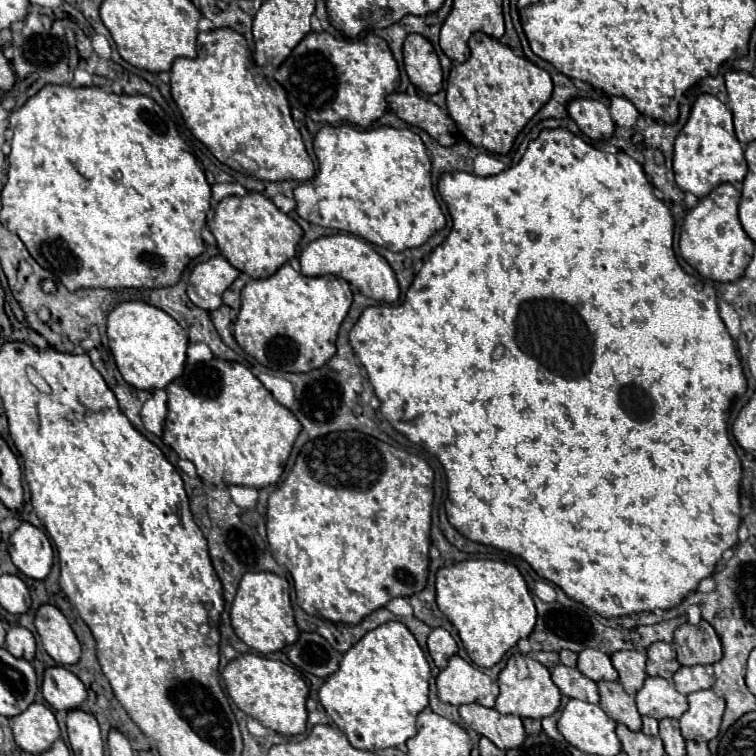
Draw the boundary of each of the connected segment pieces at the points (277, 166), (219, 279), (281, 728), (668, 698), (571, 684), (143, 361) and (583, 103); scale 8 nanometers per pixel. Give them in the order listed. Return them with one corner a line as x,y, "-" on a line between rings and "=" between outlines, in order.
232,28
200,32
198,56
176,58
170,76
172,98
186,126
222,164
270,182
304,182
314,176
314,164
292,118
286,92
279,83
256,72
242,34
=
214,256
192,268
188,280
188,298
202,310
216,310
222,304
222,292
238,278
238,270
222,256
=
242,654
236,660
228,662
228,666
222,672
222,678
236,706
254,720
258,720
262,726
286,736
302,734
306,730
308,686
302,680
298,668
280,660
270,660
266,656
=
648,676
642,690
636,694
636,706
640,714
662,718
680,718
688,710
688,700
682,696
674,682
=
558,664
552,670
552,680
560,688
560,692
568,698
578,698
586,702
598,702
598,688
596,682
586,678
578,668
568,668
564,664
=
120,302
106,318
106,334
122,378
138,390
154,392
166,388
184,370
188,332
156,306
146,302
=
594,98
572,100
568,106
568,114
580,126
580,130
592,140
608,140
616,130
610,110

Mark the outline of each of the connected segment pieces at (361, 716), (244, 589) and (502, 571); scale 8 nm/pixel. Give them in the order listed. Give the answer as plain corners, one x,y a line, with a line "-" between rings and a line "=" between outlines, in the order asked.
386,622
366,632
366,636
344,654
340,668
324,680
318,698
328,716
348,736
354,748
374,752
400,746
416,734
416,716
428,706
428,680
430,666
414,634
402,622
=
248,572
240,580
236,598
232,602
230,620
236,636
260,654
272,654
292,646
300,634
296,628
292,604
290,604
290,584
286,578
272,572
=
469,559
440,568
436,574
436,604
456,626
470,660
480,668
498,664
518,640
530,636
536,624
536,608
526,580
514,564
504,561

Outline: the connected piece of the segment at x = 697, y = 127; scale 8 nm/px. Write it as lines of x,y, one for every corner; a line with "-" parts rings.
702,94
694,106
686,126
680,130
674,144
674,176
676,184
684,192
692,192
698,198
710,194
712,188
730,182
742,182
748,172
744,150
736,140
732,126
732,112
714,96

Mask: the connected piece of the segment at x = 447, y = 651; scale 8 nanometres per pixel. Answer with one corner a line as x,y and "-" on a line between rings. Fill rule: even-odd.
434,628
434,630
430,632
430,636
428,636
428,652
430,652
434,664
436,664
440,670
444,670
444,668
448,666
448,660
456,654
456,650
458,650
458,646
456,646
456,642
454,642
454,638
450,636
448,630
444,630
444,628

